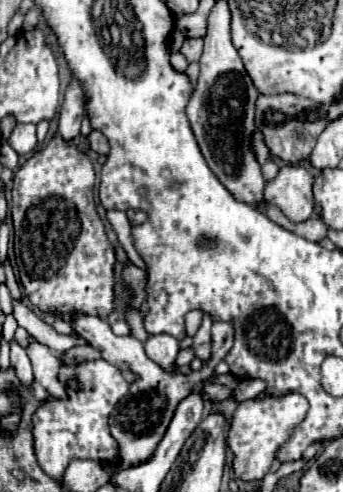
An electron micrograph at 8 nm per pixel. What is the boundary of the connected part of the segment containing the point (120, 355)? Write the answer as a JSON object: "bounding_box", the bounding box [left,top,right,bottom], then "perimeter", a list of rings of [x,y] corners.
{"bounding_box":[73,315,233,473],"perimeter":[[[75,315],[73,329],[87,339],[95,349],[101,351],[101,357],[115,365],[119,371],[133,371],[135,381],[129,383],[129,393],[123,399],[123,405],[117,405],[113,413],[109,415],[109,431],[113,439],[119,445],[119,455],[111,463],[111,469],[117,473],[121,469],[129,469],[133,465],[141,465],[141,461],[149,461],[153,457],[153,449],[157,449],[157,441],[165,435],[165,429],[169,427],[169,421],[173,419],[173,413],[177,405],[195,391],[195,385],[201,381],[207,381],[215,369],[215,365],[227,355],[227,351],[233,345],[233,325],[225,321],[215,321],[211,329],[213,339],[213,353],[207,361],[203,361],[203,367],[199,371],[191,371],[187,375],[183,373],[167,373],[163,371],[155,361],[151,361],[145,355],[143,343],[135,337],[119,337],[111,331],[111,325],[101,321],[99,317],[87,317],[87,315]]]}

